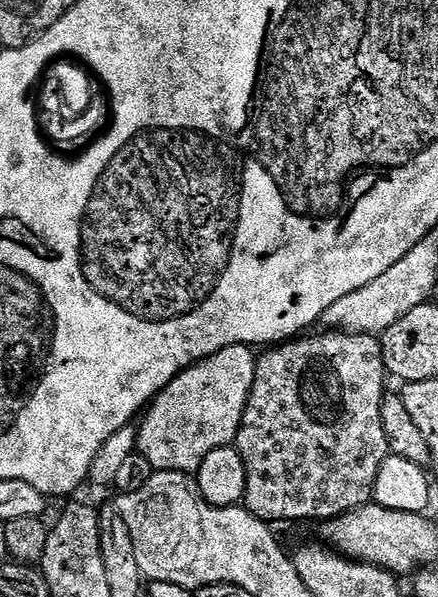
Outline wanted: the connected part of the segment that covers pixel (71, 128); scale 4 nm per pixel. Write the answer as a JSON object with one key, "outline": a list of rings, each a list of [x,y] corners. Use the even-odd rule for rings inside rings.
{"outline":[[[57,51],[57,55],[49,55],[49,59],[41,63],[41,71],[33,75],[29,91],[25,91],[25,107],[29,107],[29,127],[33,127],[33,135],[37,135],[37,143],[45,147],[49,159],[53,159],[53,139],[57,139],[57,163],[61,163],[61,167],[73,167],[73,163],[81,163],[81,159],[89,155],[89,135],[97,135],[97,111],[101,111],[97,103],[109,103],[113,123],[117,123],[113,87],[109,87],[109,79],[105,79],[85,55],[77,55],[77,51]],[[89,83],[105,83],[105,87],[101,87],[101,99],[93,95],[93,103],[89,103]]]}

